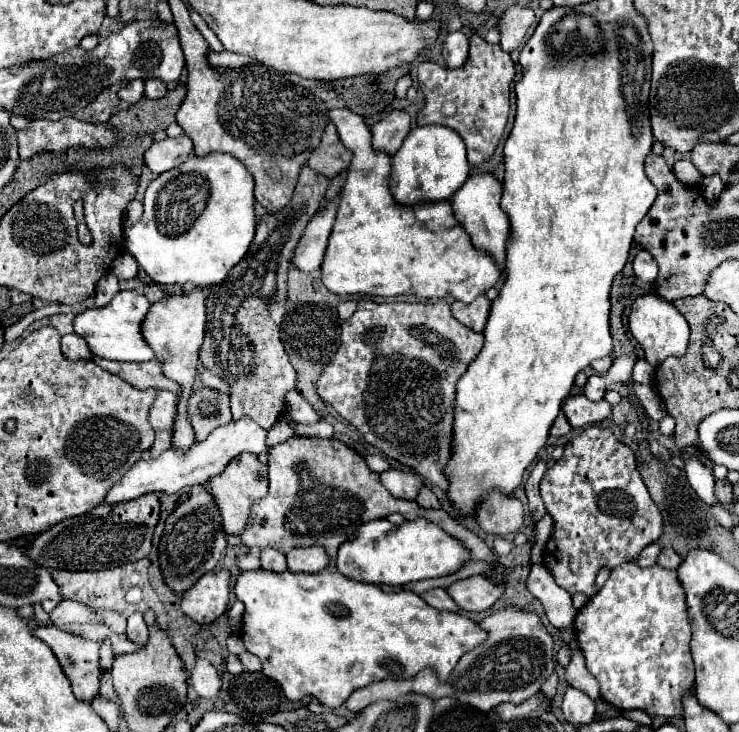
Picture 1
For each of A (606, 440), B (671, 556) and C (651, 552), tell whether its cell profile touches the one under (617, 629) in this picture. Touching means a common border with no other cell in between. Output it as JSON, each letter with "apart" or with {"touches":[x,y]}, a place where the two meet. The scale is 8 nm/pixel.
{"A":{"touches":[622,562]},"B":{"touches":[665,567]},"C":{"touches":[644,566]}}

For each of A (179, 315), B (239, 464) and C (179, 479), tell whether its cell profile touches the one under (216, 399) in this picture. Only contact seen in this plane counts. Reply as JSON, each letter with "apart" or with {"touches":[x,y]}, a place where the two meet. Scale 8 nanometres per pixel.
{"A":{"touches":[189,417]},"B":"apart","C":{"touches":[213,430]}}

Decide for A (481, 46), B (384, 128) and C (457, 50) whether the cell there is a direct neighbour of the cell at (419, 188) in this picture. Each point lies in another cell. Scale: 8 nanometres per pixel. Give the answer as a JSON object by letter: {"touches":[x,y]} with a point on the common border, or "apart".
{"A":{"touches":[456,132]},"B":{"touches":[401,144]},"C":"apart"}

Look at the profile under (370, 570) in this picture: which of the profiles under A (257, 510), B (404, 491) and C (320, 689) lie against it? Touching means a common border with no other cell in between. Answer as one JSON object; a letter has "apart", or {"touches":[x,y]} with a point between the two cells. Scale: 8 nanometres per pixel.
{"A":{"touches":[445,531]},"B":"apart","C":{"touches":[354,578]}}

